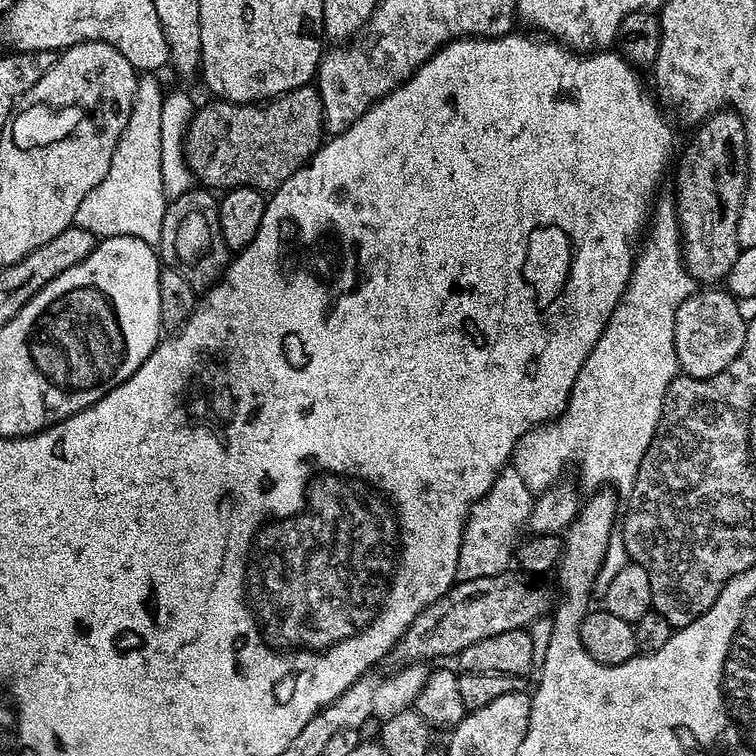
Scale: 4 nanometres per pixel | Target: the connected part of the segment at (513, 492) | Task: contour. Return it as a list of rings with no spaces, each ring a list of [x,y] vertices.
[[[505,466],[497,474],[488,493],[468,509],[468,521],[464,524],[456,563],[457,581],[490,578],[513,567],[514,553],[518,548],[516,539],[520,536],[520,527],[523,529],[528,523],[533,503],[534,494],[526,482],[522,482],[518,470]]]

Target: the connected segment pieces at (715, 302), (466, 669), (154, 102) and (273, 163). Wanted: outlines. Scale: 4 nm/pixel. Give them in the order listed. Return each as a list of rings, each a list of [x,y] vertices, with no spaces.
[[[716,290],[693,291],[676,311],[674,322],[676,362],[679,371],[686,376],[710,378],[726,370],[726,366],[730,366],[730,362],[738,358],[744,345],[748,321],[742,318],[737,297],[727,290],[712,291]]]
[[[522,628],[506,630],[506,634],[482,638],[482,642],[474,642],[474,646],[460,653],[460,668],[458,667],[456,677],[465,709],[481,708],[494,702],[494,698],[502,698],[502,694],[519,692],[529,687],[528,679],[531,676],[533,679],[534,665],[538,660],[538,644],[536,648],[535,642],[528,634]]]
[[[141,75],[136,82],[136,97],[130,110],[130,118],[126,122],[126,130],[122,130],[122,138],[118,138],[118,146],[114,150],[114,158],[110,158],[110,170],[106,170],[106,178],[82,198],[82,206],[76,211],[75,227],[90,230],[98,238],[106,236],[133,236],[142,238],[142,242],[156,246],[162,234],[162,218],[166,207],[161,175],[161,111],[165,89],[160,89],[160,80],[156,76]]]
[[[312,86],[295,88],[264,103],[232,104],[219,98],[211,102],[213,104],[205,108],[195,109],[184,138],[184,156],[193,177],[212,190],[257,188],[259,192],[271,194],[282,186],[282,182],[286,182],[286,178],[290,178],[290,174],[311,160],[326,136],[322,98]]]

